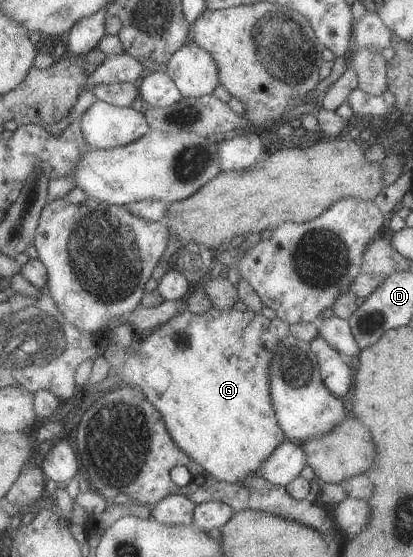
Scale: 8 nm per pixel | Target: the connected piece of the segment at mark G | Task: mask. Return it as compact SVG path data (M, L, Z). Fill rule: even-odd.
M210 308L196 315L188 310L173 315L166 323L153 328L141 343L130 347L106 343L102 357L113 369L113 379L121 386L139 388L145 399L161 413L161 419L173 444L191 457L206 473L218 481L237 483L257 473L261 461L286 441L280 429L269 397L267 369L273 349L283 337L290 335L281 319L266 319L250 310L235 311Z

